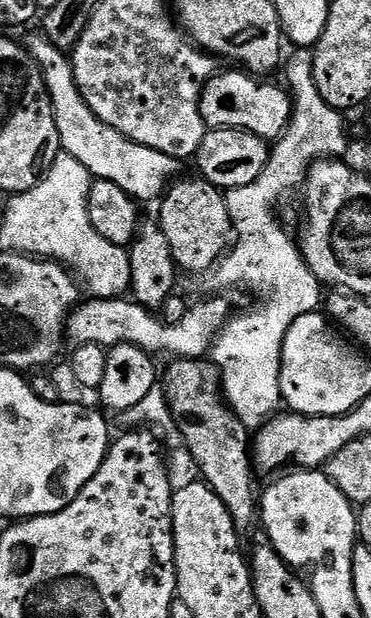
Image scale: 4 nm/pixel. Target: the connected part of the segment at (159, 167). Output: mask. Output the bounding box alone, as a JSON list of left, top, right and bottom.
[24,32,183,203]

